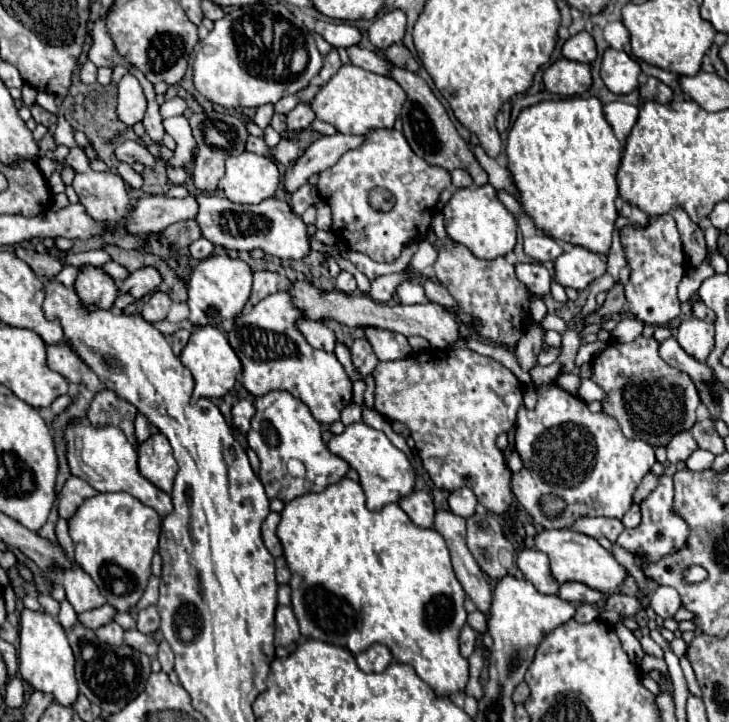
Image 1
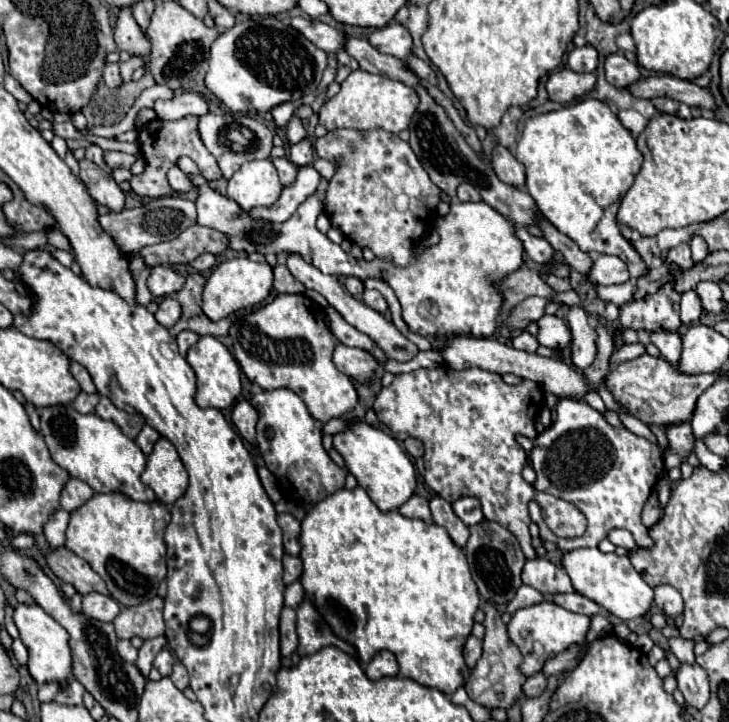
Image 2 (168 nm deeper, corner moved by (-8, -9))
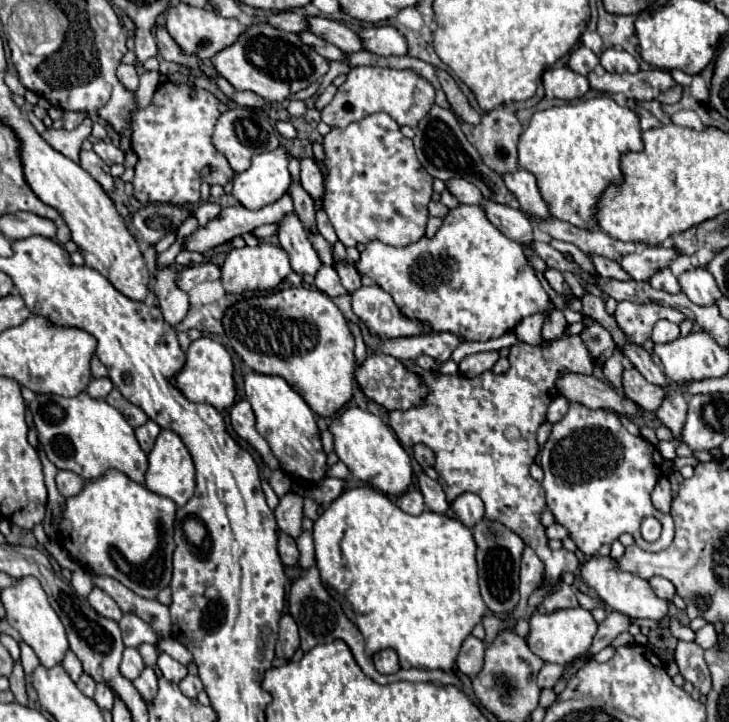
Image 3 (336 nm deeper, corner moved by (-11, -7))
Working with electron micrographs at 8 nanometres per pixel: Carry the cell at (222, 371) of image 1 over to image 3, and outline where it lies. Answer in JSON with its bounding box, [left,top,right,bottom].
[174,337,236,411]

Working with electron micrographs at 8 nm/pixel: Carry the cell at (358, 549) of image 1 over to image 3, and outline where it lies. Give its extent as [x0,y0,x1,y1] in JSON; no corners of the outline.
[314,487,486,671]

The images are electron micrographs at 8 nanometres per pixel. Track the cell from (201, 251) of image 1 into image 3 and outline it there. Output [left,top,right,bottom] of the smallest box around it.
[176,249,204,267]

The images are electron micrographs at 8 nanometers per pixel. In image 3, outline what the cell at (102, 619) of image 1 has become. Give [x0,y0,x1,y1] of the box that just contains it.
[118,615,158,647]

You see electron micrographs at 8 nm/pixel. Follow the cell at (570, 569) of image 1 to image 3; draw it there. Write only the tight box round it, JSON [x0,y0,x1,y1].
[582,557,668,621]

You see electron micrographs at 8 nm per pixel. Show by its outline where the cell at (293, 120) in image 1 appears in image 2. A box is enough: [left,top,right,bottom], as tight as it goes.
[289,137,313,167]

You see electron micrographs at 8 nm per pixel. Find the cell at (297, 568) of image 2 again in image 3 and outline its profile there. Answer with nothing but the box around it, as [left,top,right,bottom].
[278,529,300,565]

